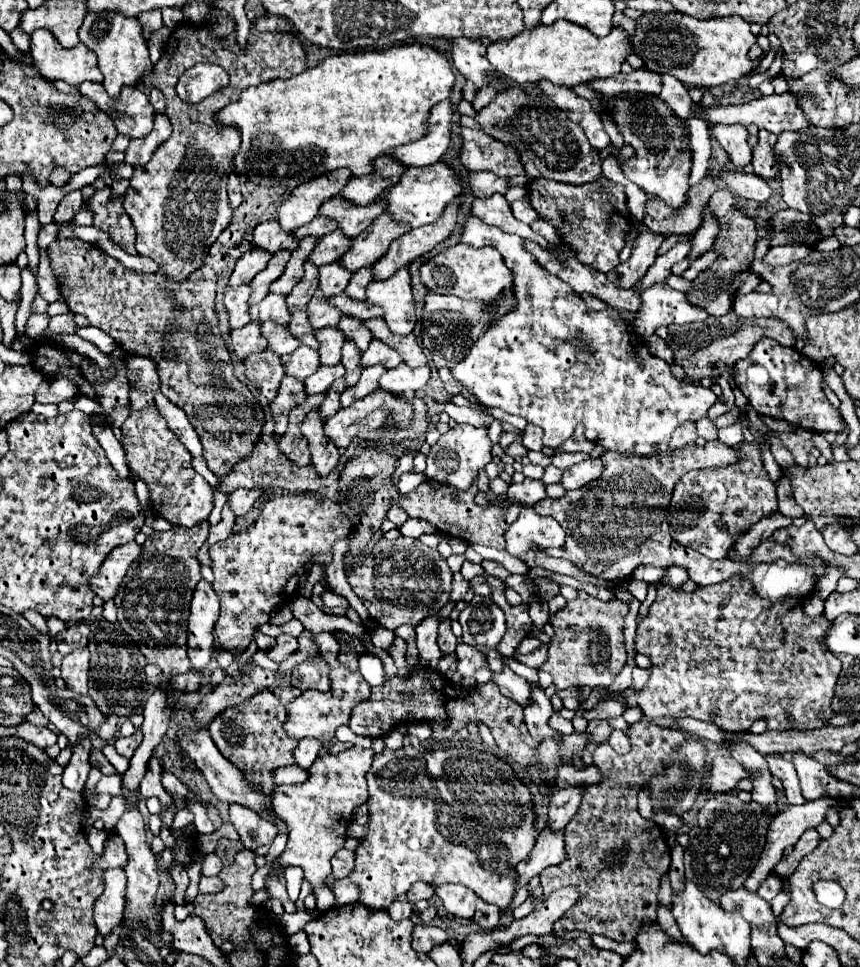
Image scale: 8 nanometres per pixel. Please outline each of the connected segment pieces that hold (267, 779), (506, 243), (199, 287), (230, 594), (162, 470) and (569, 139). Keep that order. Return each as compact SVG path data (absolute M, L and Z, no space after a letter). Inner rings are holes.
M262 691L254 695L244 705L236 705L232 709L226 709L212 721L210 725L210 737L220 749L220 753L230 759L244 775L244 779L258 791L262 791L264 797L272 801L276 783L274 783L274 771L278 767L294 765L294 749L298 745L298 739L288 737L284 731L286 721L286 709L284 705L274 697L270 691Z
M468 215L462 243L472 247L496 247L506 265L514 271L518 307L498 319L470 349L468 357L450 369L450 373L468 387L468 391L486 407L500 407L506 413L520 415L528 423L544 429L544 445L558 447L572 437L578 423L586 427L586 439L604 445L610 451L652 455L668 451L668 441L674 429L686 421L698 421L706 417L714 405L716 395L712 389L678 381L670 367L652 355L642 341L632 335L630 325L614 311L594 311L584 305L580 295L572 293L570 285L544 271L532 253L526 251L522 237L504 235L502 229L488 227L474 215Z
M56 239L48 247L48 257L54 269L54 275L60 283L62 297L74 313L86 315L92 327L98 327L106 335L110 335L114 343L126 353L148 357L156 363L160 381L162 381L160 391L174 405L178 405L194 425L204 449L202 455L208 461L208 467L212 473L230 473L236 463L252 455L252 449L262 435L264 409L260 407L258 399L250 393L250 389L234 377L232 355L218 329L218 315L214 305L216 273L208 265L202 265L186 281L178 283L178 281L170 281L160 273L144 275L144 273L126 269L120 261L112 259L96 245L80 239ZM166 343L174 351L176 355L174 359L164 355Z
M302 493L302 495L284 495L270 499L262 509L260 519L252 527L240 533L232 533L228 539L214 543L210 547L212 571L214 571L212 585L220 597L220 617L214 625L214 633L220 641L220 647L234 653L246 651L254 631L270 621L272 611L276 611L278 607L286 605L292 599L292 593L298 587L306 563L308 563L308 571L316 563L330 563L332 545L338 541L338 537L346 537L350 531L352 531L352 521L348 521L348 517L340 511L338 503L330 501L320 493Z
M156 407L130 411L130 417L122 425L122 433L128 467L148 483L152 509L174 525L196 527L198 523L206 521L214 507L214 493L206 479L192 469L192 455L168 429L166 419L156 411Z
M538 89L502 91L488 107L478 111L476 121L498 141L516 145L522 165L532 177L546 177L570 185L592 183L600 177L600 155L592 153L584 131L578 125L572 125L572 121L568 121L568 117L564 117L564 113L560 113L560 109L556 109L556 105L548 101L548 97L538 93Z

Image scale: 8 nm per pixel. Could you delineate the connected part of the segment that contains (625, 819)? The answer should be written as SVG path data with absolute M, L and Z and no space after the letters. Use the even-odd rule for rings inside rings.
M600 745L594 751L594 763L602 769L604 779L600 785L588 785L584 789L584 805L576 811L576 815L566 825L566 861L560 865L544 869L540 875L540 883L544 889L544 897L552 893L552 889L560 889L564 885L578 885L584 897L580 899L580 905L576 909L570 909L560 921L556 921L554 931L564 933L564 929L584 929L590 935L604 935L608 939L614 939L618 943L630 943L636 935L636 929L642 925L642 921L654 921L656 919L656 907L658 899L656 893L660 889L660 877L670 867L670 847L664 839L664 831L654 823L644 819L638 809L638 791L646 779L642 775L632 775L624 769L624 759L618 753L608 753L604 745ZM616 845L628 845L628 857L624 859L624 865L616 869L616 873L608 873L608 869L600 869L600 857L608 853L608 849L616 849Z

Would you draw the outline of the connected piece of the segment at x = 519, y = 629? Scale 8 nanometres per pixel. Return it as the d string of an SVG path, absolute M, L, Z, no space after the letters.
M492 589L492 601L496 601L496 605L504 611L506 615L506 633L500 639L496 651L502 657L512 657L520 645L520 641L524 637L530 635L530 627L532 627L532 619L528 615L528 603L520 603L518 607L510 607L504 601L504 591L500 589Z

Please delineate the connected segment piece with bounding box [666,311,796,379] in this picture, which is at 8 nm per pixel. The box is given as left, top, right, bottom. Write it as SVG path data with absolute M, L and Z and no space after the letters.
M730 311L724 317L708 317L700 323L688 323L688 325L670 325L670 335L666 343L672 347L676 363L686 371L692 379L704 379L704 377L718 377L720 373L734 371L736 361L750 355L756 341L768 337L778 341L780 345L794 347L796 335L788 327L784 319L778 317L738 317L734 311Z

